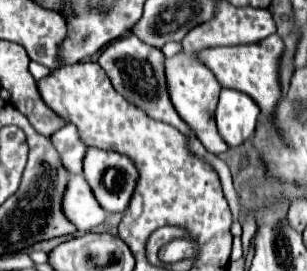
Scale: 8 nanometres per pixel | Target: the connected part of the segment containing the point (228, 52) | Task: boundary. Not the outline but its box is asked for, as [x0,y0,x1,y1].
[197,35,289,144]

